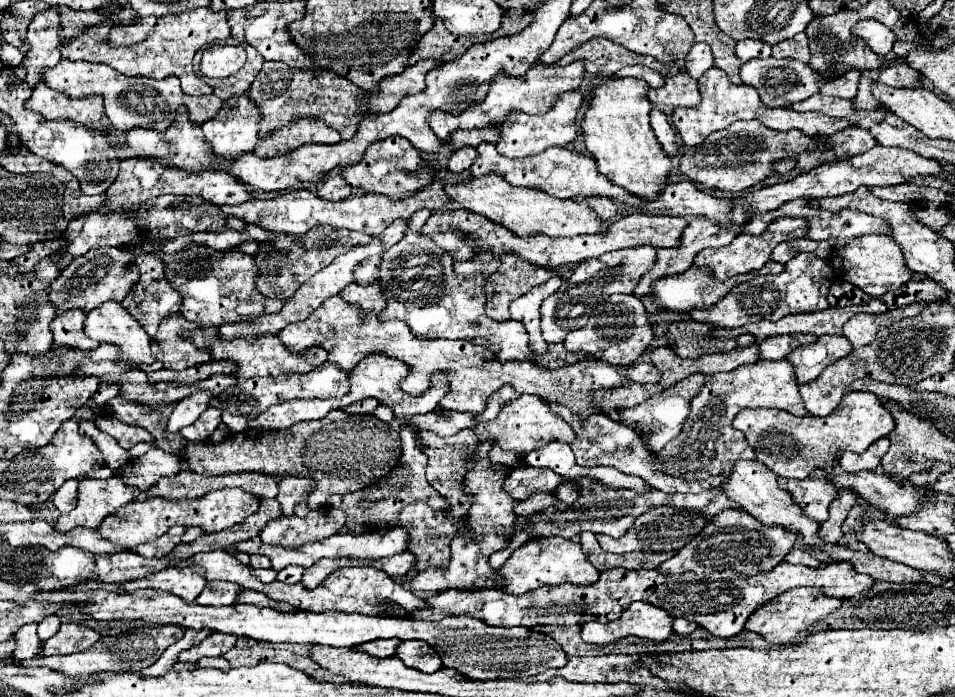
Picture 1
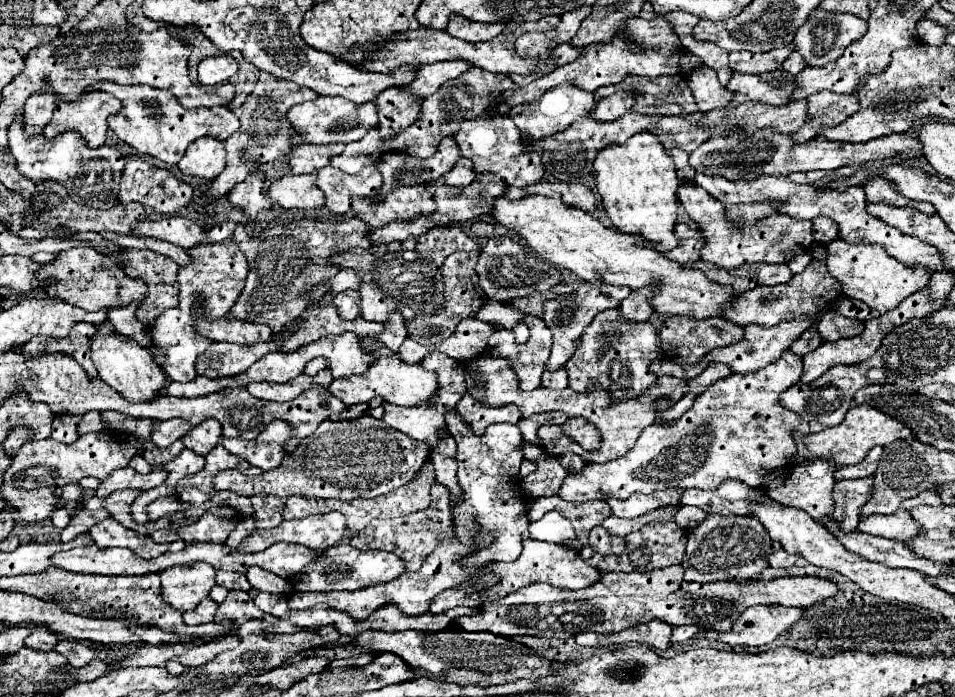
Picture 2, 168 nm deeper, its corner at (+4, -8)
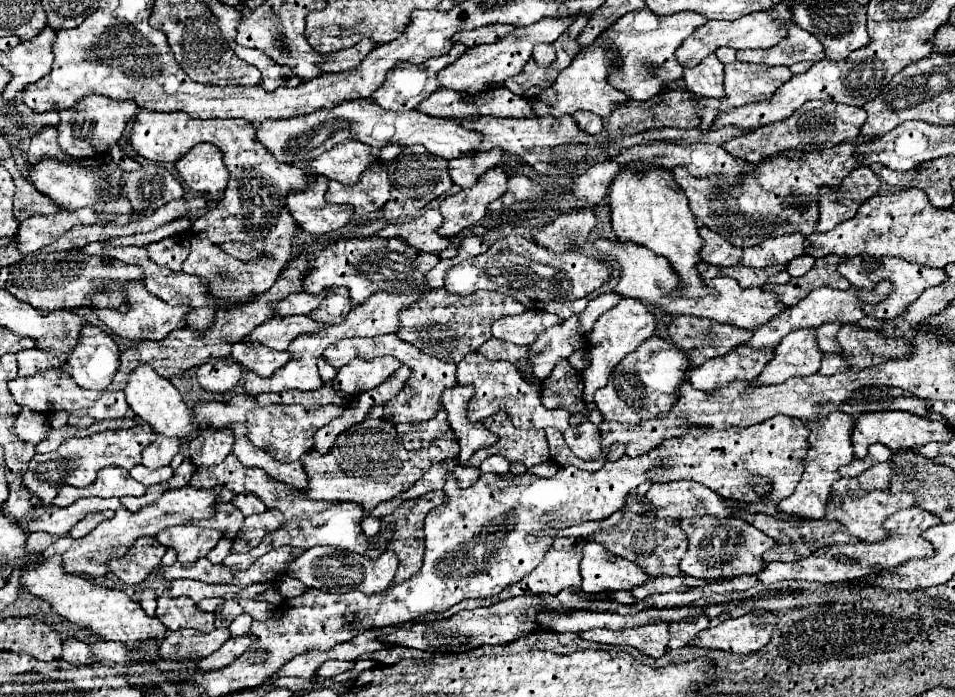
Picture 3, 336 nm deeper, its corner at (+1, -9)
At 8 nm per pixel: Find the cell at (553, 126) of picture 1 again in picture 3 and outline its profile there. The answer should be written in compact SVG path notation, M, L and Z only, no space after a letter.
M596 45L584 47L584 51L578 55L578 59L574 59L570 63L570 67L566 67L558 75L558 79L554 81L554 85L548 87L548 91L542 91L540 95L528 97L528 103L530 103L532 111L538 117L554 117L554 119L562 119L562 115L574 115L580 109L592 111L592 113L596 113L600 117L610 115L612 107L616 103L622 103L622 101L628 99L624 93L620 93L618 89L614 89L606 81L610 57L612 55L604 47L596 47Z

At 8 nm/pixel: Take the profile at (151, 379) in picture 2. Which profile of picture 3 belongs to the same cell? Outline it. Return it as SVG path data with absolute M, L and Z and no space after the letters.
M140 363L130 375L128 375L128 383L126 383L126 401L130 405L130 409L142 417L144 421L148 421L148 425L156 431L156 433L162 433L166 437L178 437L178 439L184 439L188 437L196 425L192 425L192 415L190 415L190 409L182 403L182 397L178 393L178 389L164 377L156 375L156 371L146 365L146 363Z

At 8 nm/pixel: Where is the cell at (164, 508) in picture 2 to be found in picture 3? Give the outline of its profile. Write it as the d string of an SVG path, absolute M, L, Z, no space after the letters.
M180 487L166 491L164 497L158 501L142 507L136 513L130 513L126 507L120 507L110 521L102 521L94 531L90 531L82 539L72 539L72 537L60 537L54 541L46 551L40 553L40 559L50 559L52 555L62 557L62 569L66 573L74 575L90 575L90 577L102 577L110 569L106 567L106 561L118 555L124 555L138 537L144 535L158 535L162 529L172 527L172 525L182 525L184 521L196 521L196 519L208 519L212 515L212 505L218 497L220 487L216 489L194 489L194 487Z

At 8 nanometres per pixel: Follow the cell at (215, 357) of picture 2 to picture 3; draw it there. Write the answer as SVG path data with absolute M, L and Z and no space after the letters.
M216 357L196 369L200 387L212 393L226 393L242 379L242 365L230 357Z

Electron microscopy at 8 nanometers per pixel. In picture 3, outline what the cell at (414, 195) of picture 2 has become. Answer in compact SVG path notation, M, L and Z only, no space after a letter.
M426 209L420 217L410 219L408 223L388 225L378 235L382 237L404 237L408 245L416 247L418 251L438 253L450 245L448 239L440 237L436 229L442 225L442 215L438 209Z

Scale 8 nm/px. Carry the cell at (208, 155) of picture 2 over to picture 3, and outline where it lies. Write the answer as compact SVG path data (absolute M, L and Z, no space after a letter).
M198 143L180 161L176 161L176 171L188 183L190 189L204 193L208 199L220 199L228 183L228 169L212 143Z

